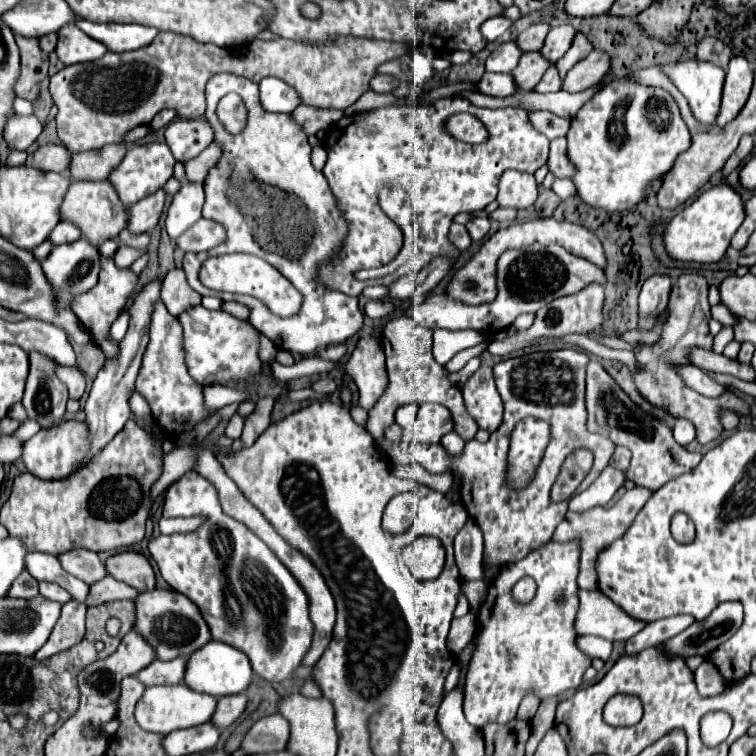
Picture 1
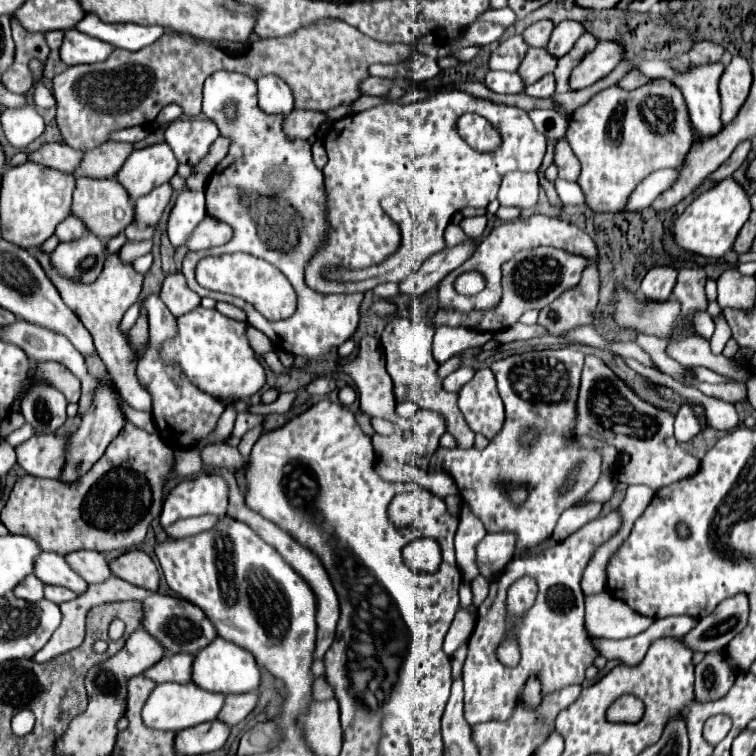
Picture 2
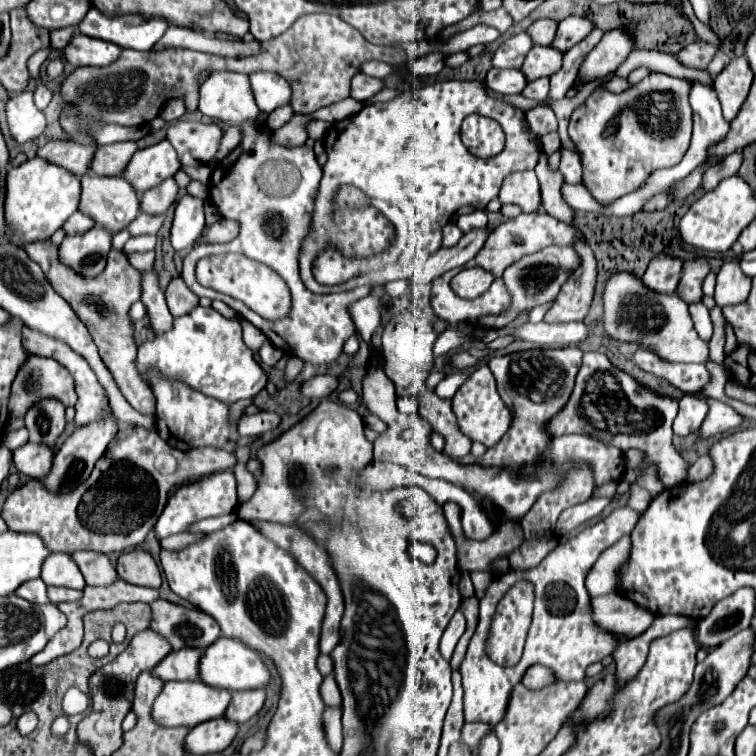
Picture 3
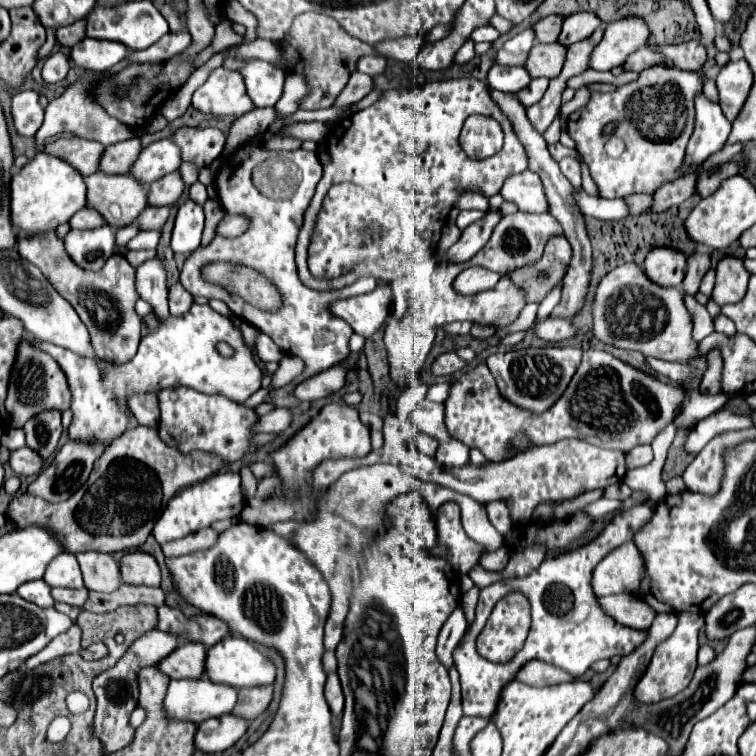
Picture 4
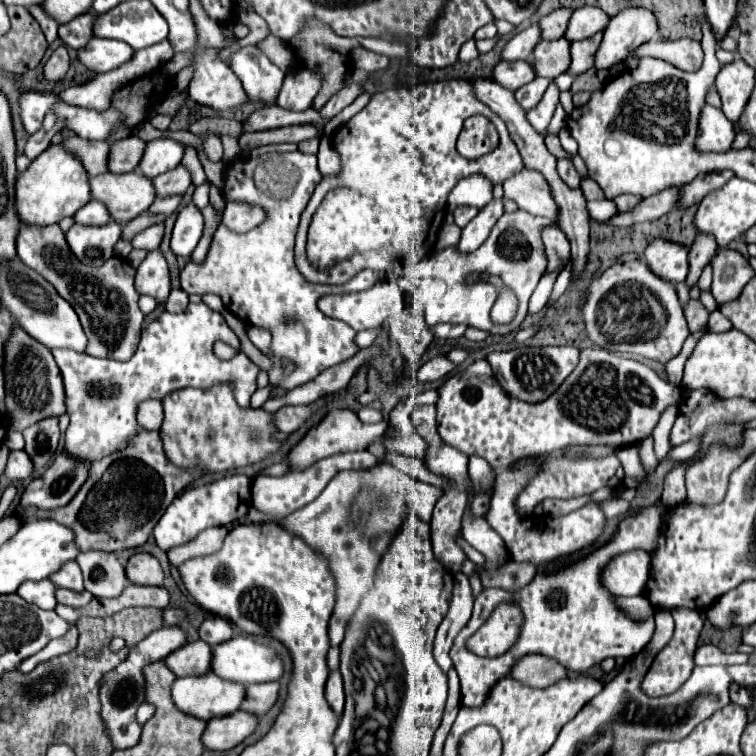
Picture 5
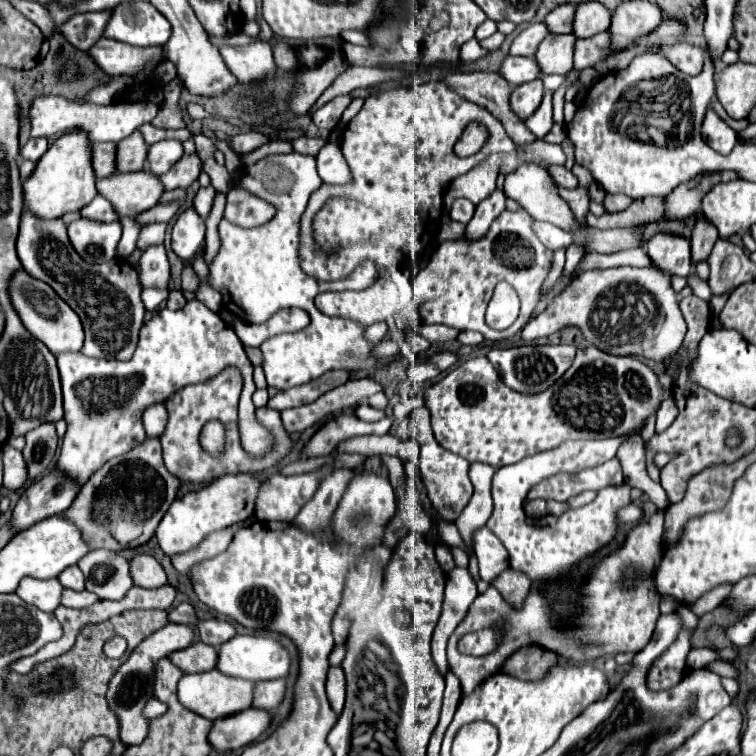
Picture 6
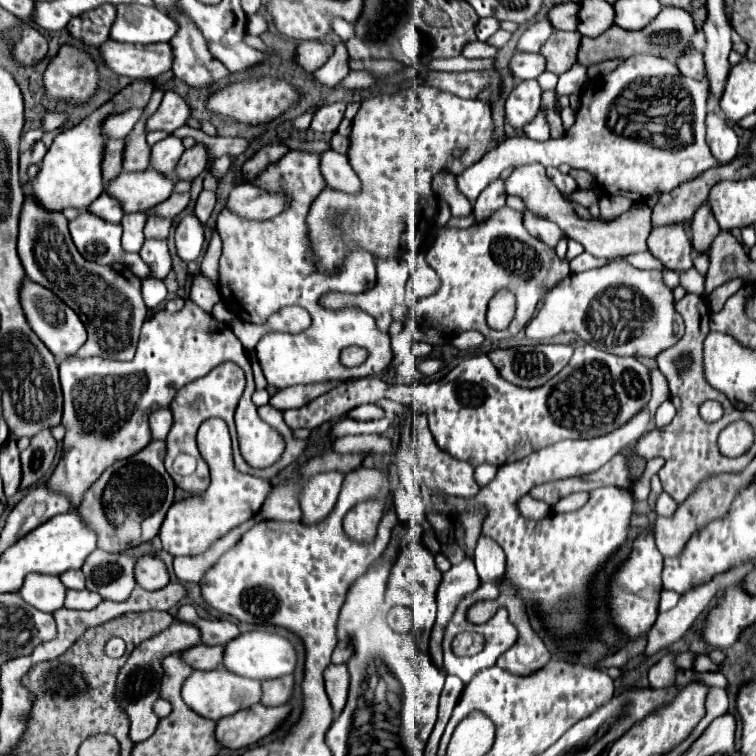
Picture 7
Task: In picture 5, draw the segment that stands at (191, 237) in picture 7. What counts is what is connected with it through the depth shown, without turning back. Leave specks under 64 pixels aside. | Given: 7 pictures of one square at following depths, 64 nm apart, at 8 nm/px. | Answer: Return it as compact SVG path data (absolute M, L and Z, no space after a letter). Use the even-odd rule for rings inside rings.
M192 202L180 208L174 224L174 232L172 232L172 252L176 256L190 258L192 250L200 242L202 228L204 228L202 212Z

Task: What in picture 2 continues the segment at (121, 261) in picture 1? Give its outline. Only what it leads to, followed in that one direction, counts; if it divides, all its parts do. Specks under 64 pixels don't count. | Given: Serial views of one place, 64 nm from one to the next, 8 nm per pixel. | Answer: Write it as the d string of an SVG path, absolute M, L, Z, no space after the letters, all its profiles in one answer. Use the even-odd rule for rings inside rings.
M146 240L146 242L126 242L120 252L118 252L118 258L124 262L124 264L132 264L136 258L148 254L152 248L152 240Z

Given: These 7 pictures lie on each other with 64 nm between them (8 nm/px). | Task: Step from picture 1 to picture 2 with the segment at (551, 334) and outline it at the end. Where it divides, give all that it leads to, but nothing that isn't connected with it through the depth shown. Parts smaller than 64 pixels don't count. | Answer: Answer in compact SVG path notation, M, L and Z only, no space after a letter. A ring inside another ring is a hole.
M588 262L582 282L558 296L552 304L540 310L538 324L548 330L548 334L566 334L578 326L594 324L594 312L598 306L600 278L594 262Z

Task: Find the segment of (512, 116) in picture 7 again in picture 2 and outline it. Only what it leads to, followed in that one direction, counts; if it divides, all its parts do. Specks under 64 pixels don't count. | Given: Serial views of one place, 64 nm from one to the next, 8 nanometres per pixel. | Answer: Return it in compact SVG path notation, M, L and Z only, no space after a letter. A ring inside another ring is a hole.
M554 74L544 76L542 80L538 80L532 86L526 86L526 94L534 96L534 98L548 98L548 96L554 94L554 90L556 90L556 78L554 78Z

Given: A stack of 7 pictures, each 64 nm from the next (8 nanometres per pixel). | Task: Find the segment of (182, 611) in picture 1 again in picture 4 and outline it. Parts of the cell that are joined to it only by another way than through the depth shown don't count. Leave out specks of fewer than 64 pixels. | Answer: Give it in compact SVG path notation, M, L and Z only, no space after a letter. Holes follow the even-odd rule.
M166 604L158 606L158 626L156 628L162 632L170 632L188 642L200 642L206 648L230 636L228 628L218 618L208 616L208 614L196 614L192 618L186 618L182 610L170 608Z

